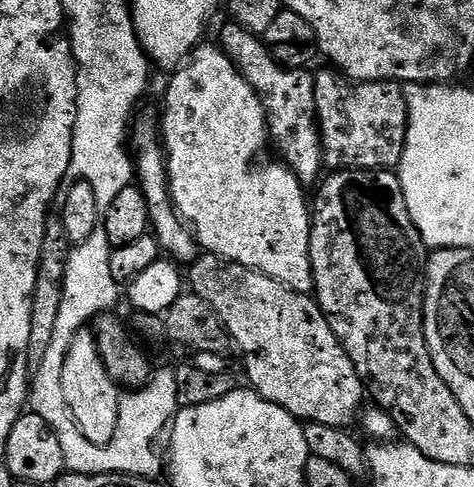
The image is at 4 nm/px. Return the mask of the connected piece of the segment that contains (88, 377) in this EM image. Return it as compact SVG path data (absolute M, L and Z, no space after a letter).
M81 328L69 339L69 347L63 360L61 383L63 400L67 404L73 422L83 436L96 446L110 446L115 440L115 428L119 424L119 412L123 408L123 394L117 383L111 380L103 360L99 356L97 335L92 329Z

